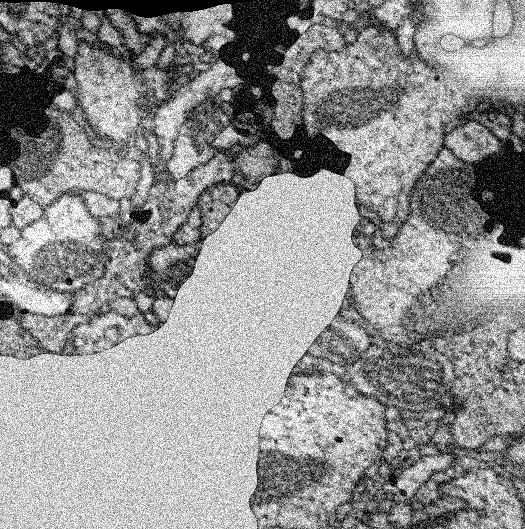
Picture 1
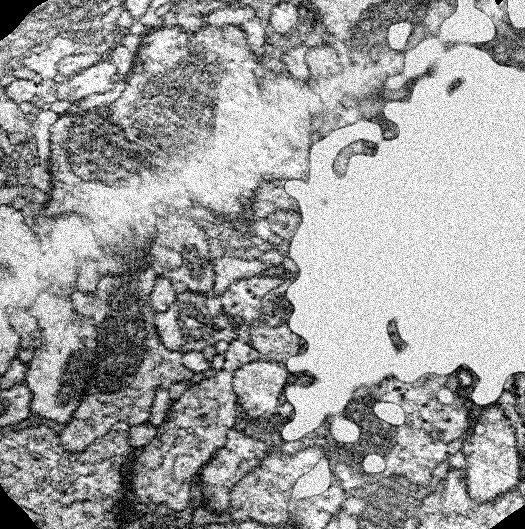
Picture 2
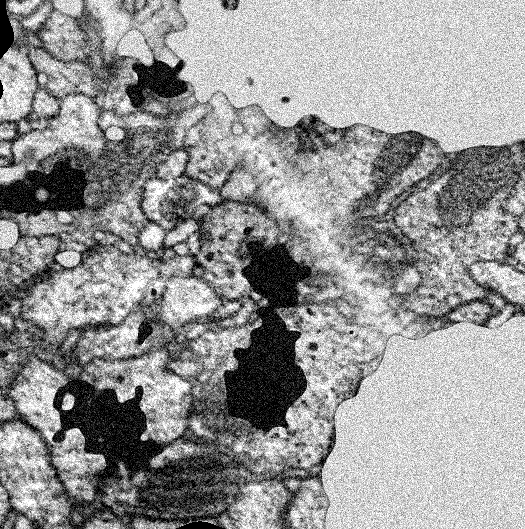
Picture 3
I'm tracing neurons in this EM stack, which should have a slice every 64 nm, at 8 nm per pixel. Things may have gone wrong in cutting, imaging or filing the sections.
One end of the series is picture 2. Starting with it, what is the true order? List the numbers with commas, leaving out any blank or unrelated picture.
2, 3, 1

